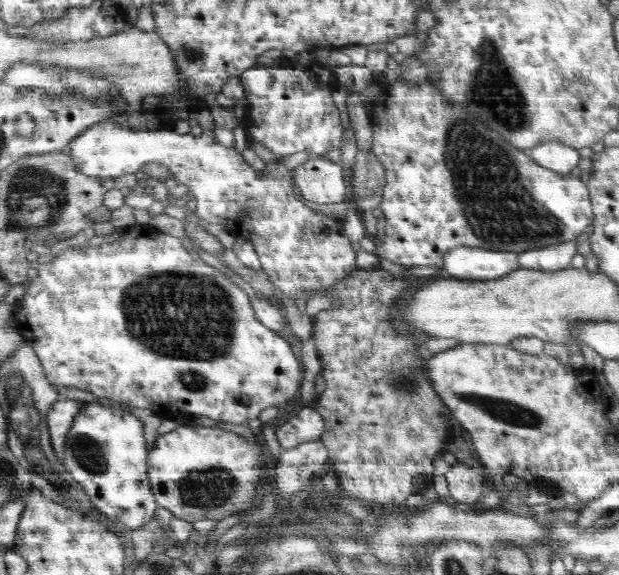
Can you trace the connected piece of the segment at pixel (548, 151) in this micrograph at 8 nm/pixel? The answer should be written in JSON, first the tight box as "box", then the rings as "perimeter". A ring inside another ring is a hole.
{"box":[527,141,581,175],"perimeter":[[[548,141],[527,150],[529,159],[543,168],[549,168],[555,173],[568,175],[578,166],[581,157],[575,148],[559,143],[559,141]]]}

